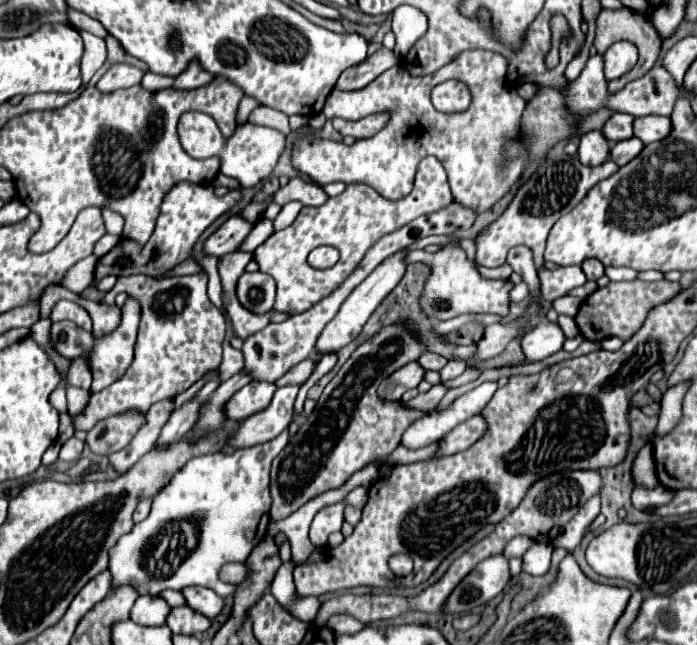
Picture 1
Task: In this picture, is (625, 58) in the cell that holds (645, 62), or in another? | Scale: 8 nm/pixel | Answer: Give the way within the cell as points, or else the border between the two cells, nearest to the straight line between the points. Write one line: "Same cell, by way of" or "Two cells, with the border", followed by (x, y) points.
Two cells, with the border (603, 53), (616, 42), (628, 41), (636, 45), (637, 53), (639, 54), (638, 63), (632, 70), (620, 76), (620, 78), (608, 82)

